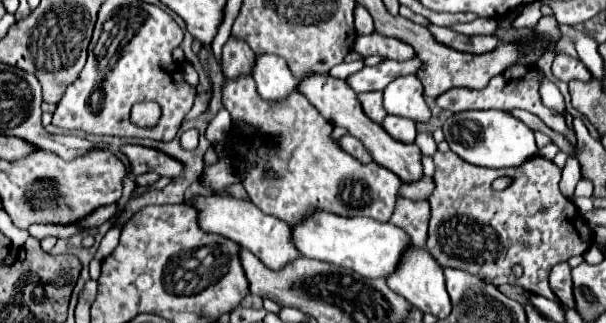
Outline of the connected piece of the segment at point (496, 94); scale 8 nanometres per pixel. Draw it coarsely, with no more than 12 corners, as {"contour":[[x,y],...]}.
{"contour":[[513,66],[481,90],[437,98],[451,112],[521,108],[539,116],[575,148],[565,118],[543,106],[539,74]]}

